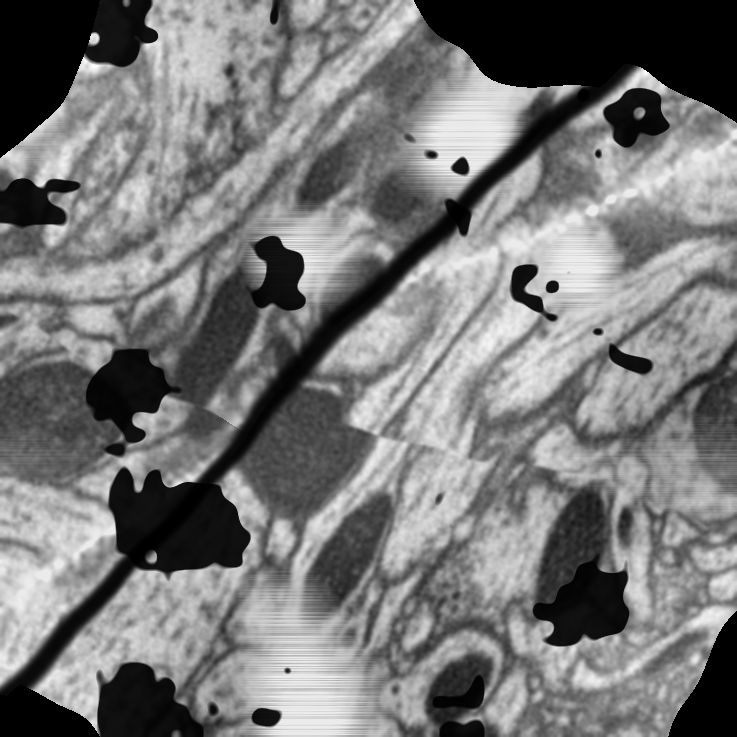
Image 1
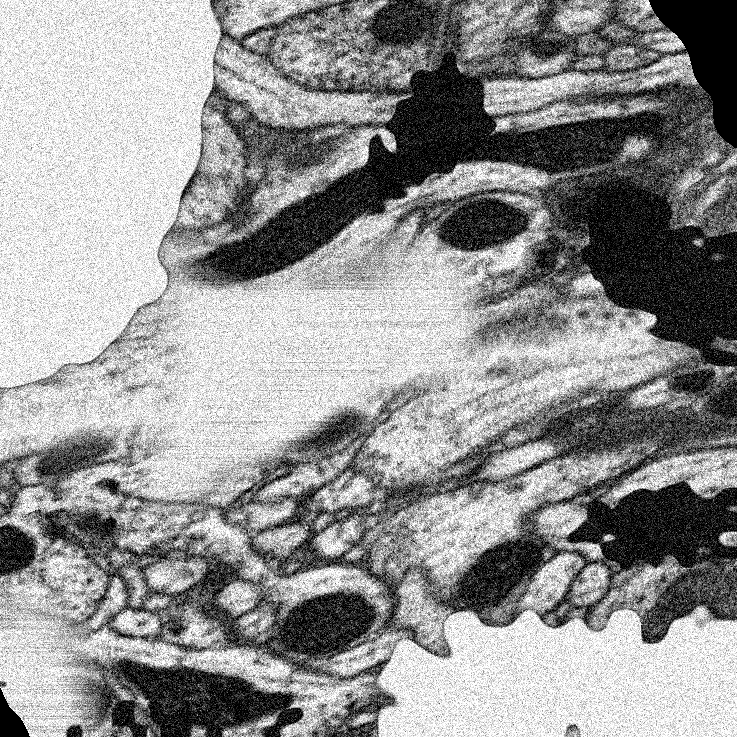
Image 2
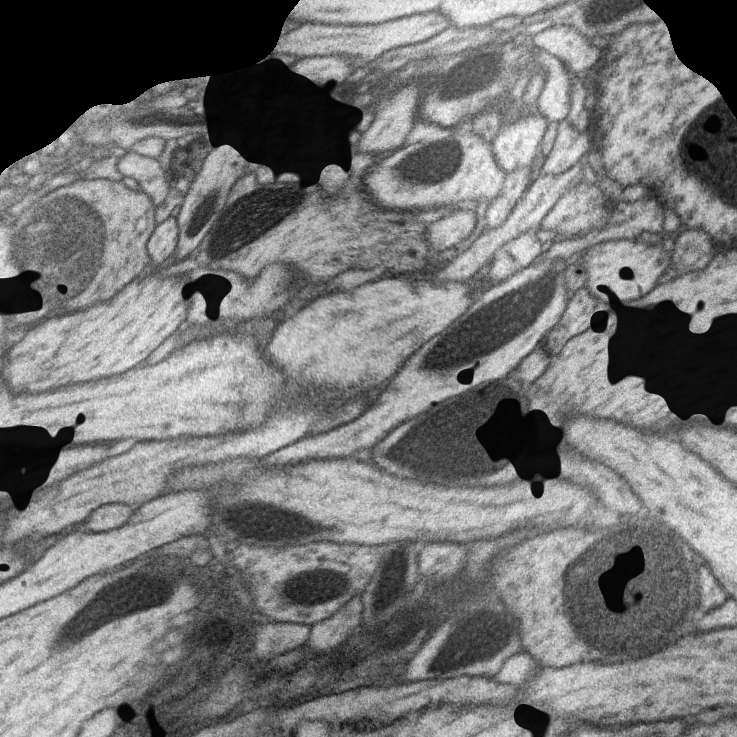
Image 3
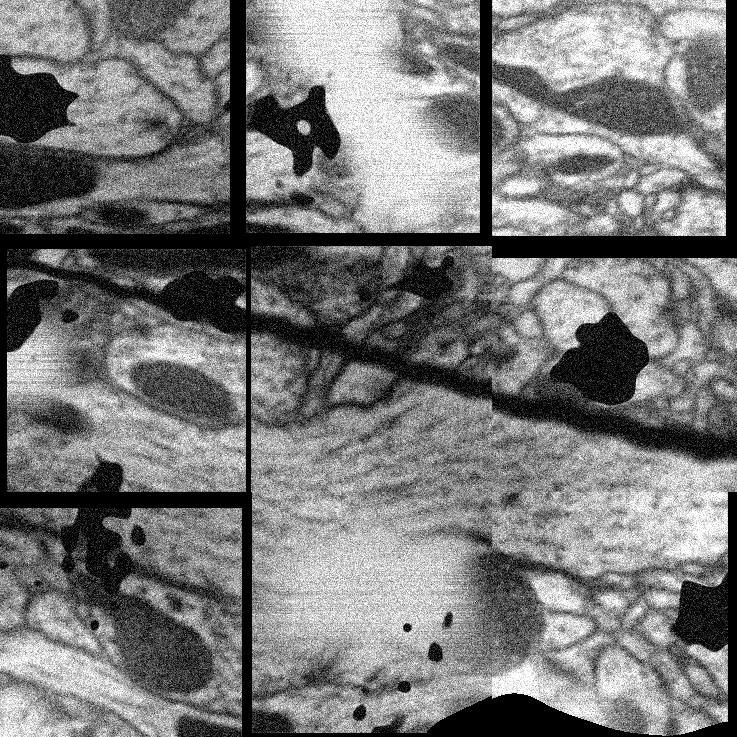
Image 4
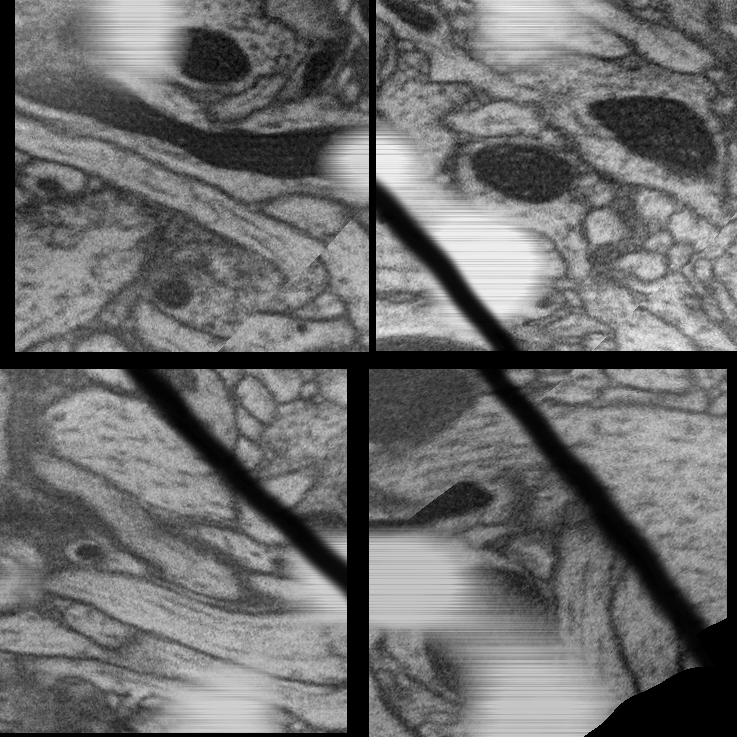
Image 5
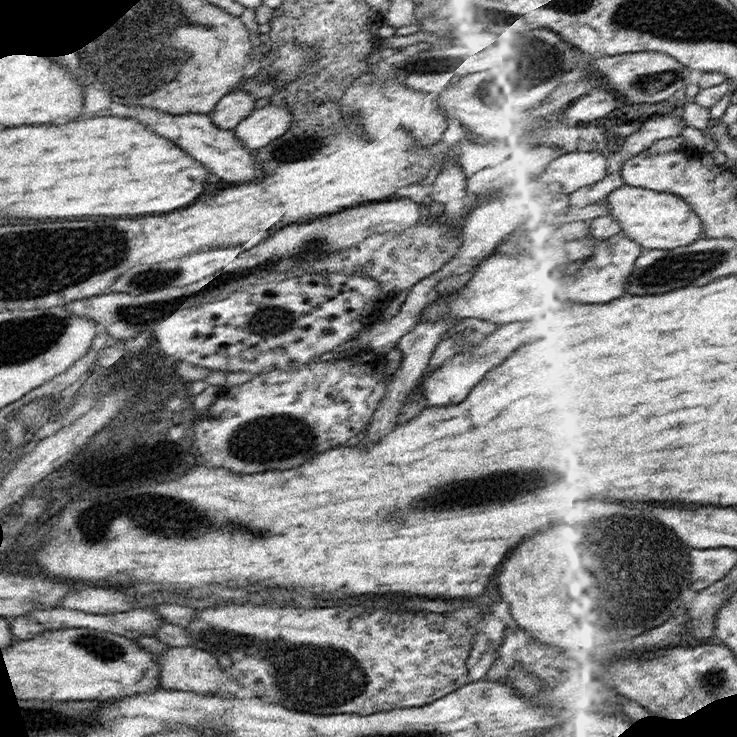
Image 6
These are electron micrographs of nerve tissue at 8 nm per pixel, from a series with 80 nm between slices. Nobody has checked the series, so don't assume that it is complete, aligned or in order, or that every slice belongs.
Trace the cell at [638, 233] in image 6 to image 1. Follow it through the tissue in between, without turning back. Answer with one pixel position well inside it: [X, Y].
[245, 680]

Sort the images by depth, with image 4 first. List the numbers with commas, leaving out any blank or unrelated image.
4, 6, 2, 5, 1, 3

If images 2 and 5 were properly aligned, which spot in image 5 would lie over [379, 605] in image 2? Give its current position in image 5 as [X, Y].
[454, 167]

